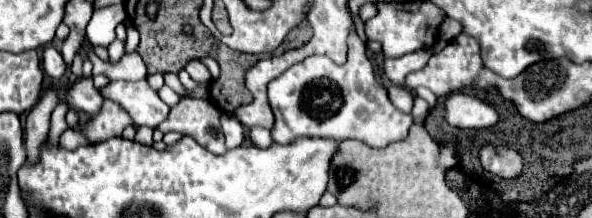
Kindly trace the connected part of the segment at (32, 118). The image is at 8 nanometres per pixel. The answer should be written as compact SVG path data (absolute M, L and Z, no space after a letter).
M47 91L47 95L43 95L39 99L39 103L27 115L27 123L25 123L27 165L35 165L39 161L41 145L47 139L49 117L51 117L51 111L55 109L55 105L57 105L57 93L55 91Z

